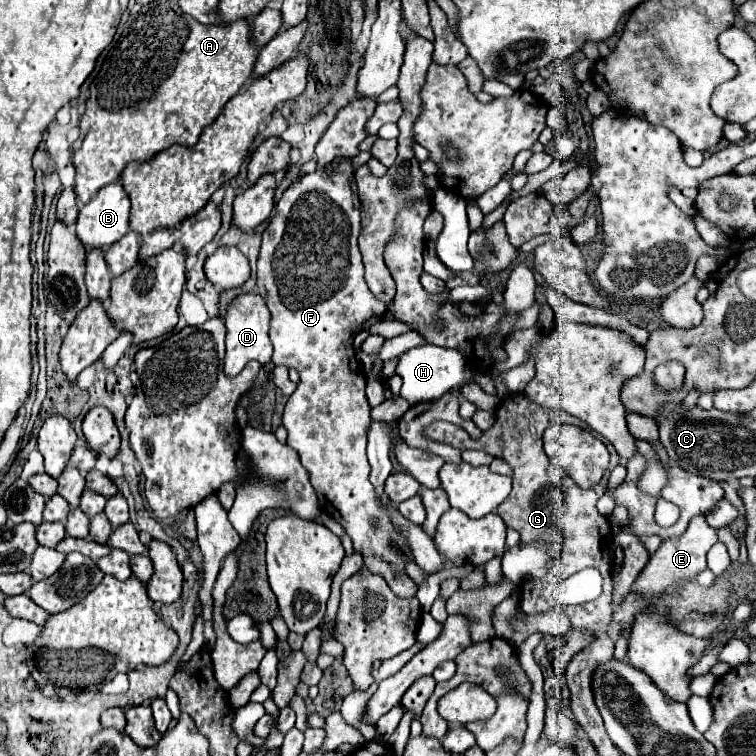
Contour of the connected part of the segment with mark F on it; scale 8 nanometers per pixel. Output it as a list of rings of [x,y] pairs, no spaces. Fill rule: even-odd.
[[[342,158],[337,164],[337,168],[331,168],[329,166],[319,166],[315,172],[303,176],[301,180],[295,180],[285,192],[283,196],[279,198],[277,206],[275,206],[275,214],[269,222],[269,226],[265,228],[263,232],[263,240],[261,240],[261,252],[259,252],[259,260],[257,260],[257,284],[263,284],[265,288],[265,302],[267,302],[267,308],[271,312],[271,330],[269,330],[269,338],[273,342],[273,364],[281,364],[281,366],[287,366],[287,368],[295,368],[301,376],[301,382],[297,386],[297,390],[293,392],[293,396],[289,398],[287,406],[285,406],[285,414],[283,414],[283,424],[289,432],[287,436],[287,444],[291,448],[297,450],[299,458],[301,458],[301,464],[303,468],[307,470],[309,474],[309,480],[311,480],[311,486],[315,488],[317,492],[317,498],[319,498],[319,506],[325,508],[331,516],[335,516],[337,522],[341,522],[341,526],[345,528],[345,532],[351,536],[353,540],[353,546],[365,556],[365,566],[375,572],[375,574],[381,574],[389,586],[393,588],[393,592],[401,598],[409,598],[409,596],[415,596],[417,592],[417,584],[403,572],[405,570],[405,562],[407,560],[413,560],[411,558],[411,552],[409,548],[405,546],[403,538],[399,538],[397,530],[393,530],[393,524],[391,520],[387,518],[385,510],[381,510],[379,506],[379,500],[375,498],[375,490],[373,490],[373,484],[369,482],[369,462],[367,462],[367,454],[365,454],[365,448],[367,448],[367,438],[365,434],[369,432],[369,402],[367,402],[367,396],[365,396],[365,374],[359,372],[359,362],[355,360],[355,350],[353,350],[353,338],[361,332],[361,330],[367,330],[369,326],[373,326],[375,322],[383,320],[385,314],[387,314],[387,304],[377,300],[367,284],[365,284],[365,278],[363,278],[363,264],[361,264],[361,252],[357,248],[357,236],[359,236],[359,230],[361,230],[361,206],[359,206],[359,198],[357,198],[357,192],[355,192],[355,178],[353,178],[353,166],[351,166],[351,161],[349,159]],[[389,540],[395,540],[401,544],[401,550],[405,556],[401,556],[395,548],[391,548]],[[393,570],[399,570],[399,576],[395,578]]]

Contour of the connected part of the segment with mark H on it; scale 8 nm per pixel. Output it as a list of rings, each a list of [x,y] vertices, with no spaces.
[[[417,346],[405,352],[395,368],[395,374],[401,376],[401,396],[409,404],[419,404],[419,402],[433,402],[441,398],[443,394],[451,392],[455,386],[459,386],[465,380],[471,380],[475,376],[475,370],[469,368],[465,356],[461,356],[457,350],[451,348],[441,348],[441,346]]]

